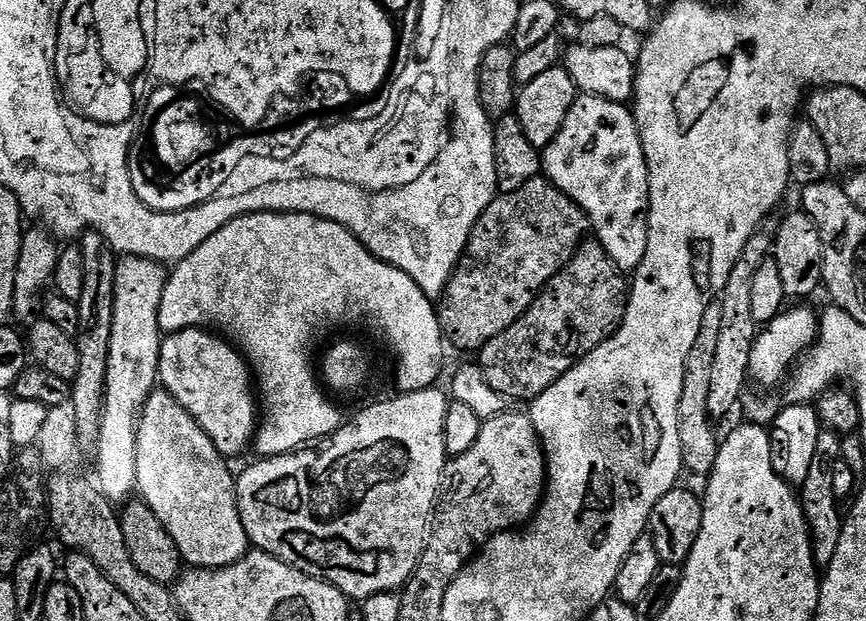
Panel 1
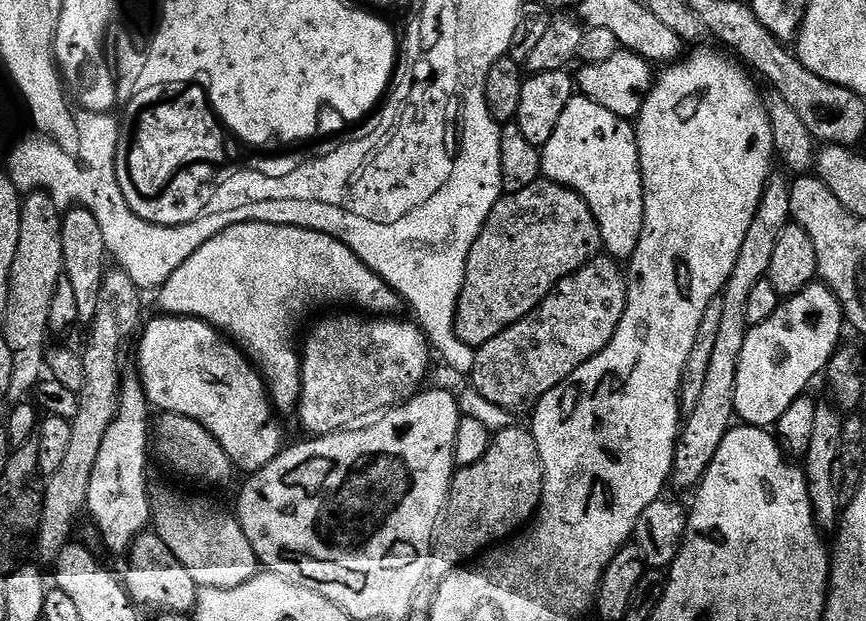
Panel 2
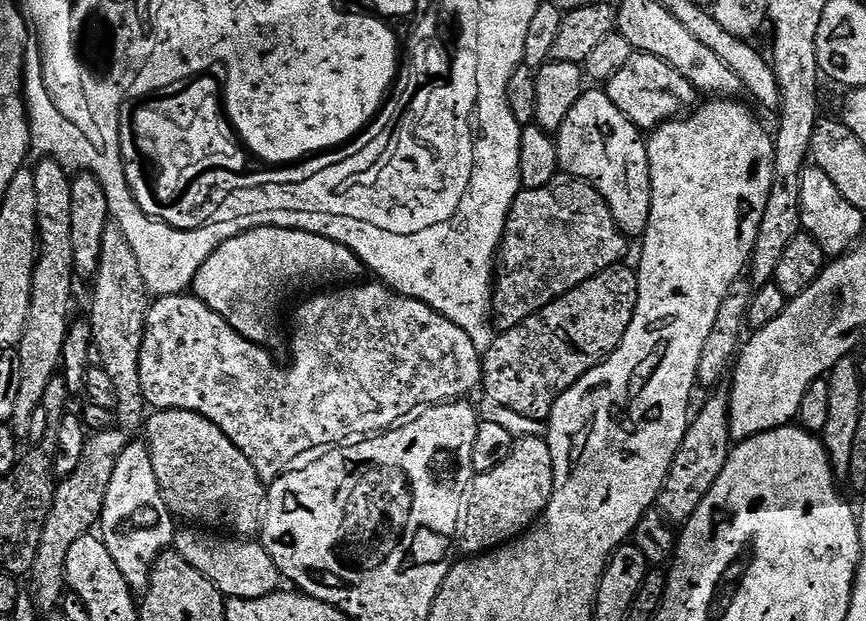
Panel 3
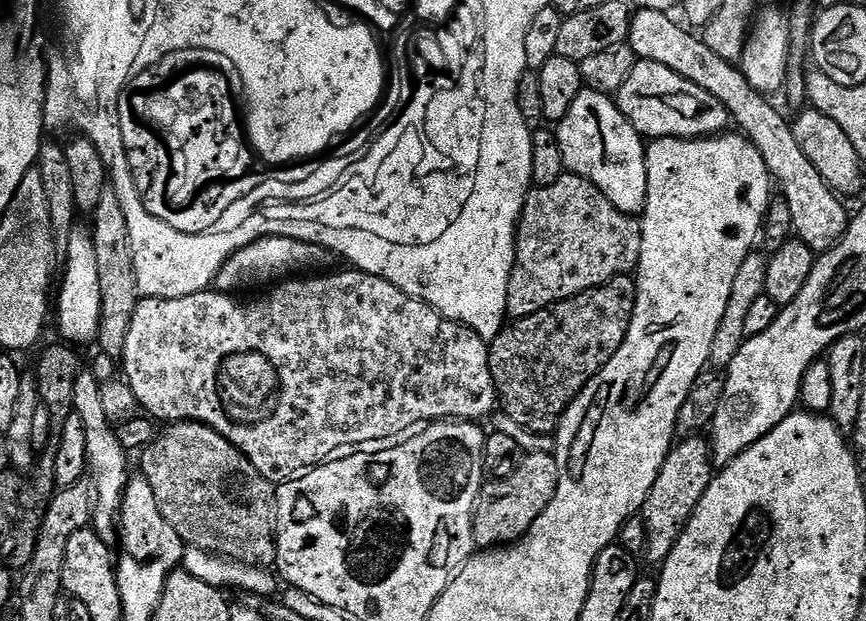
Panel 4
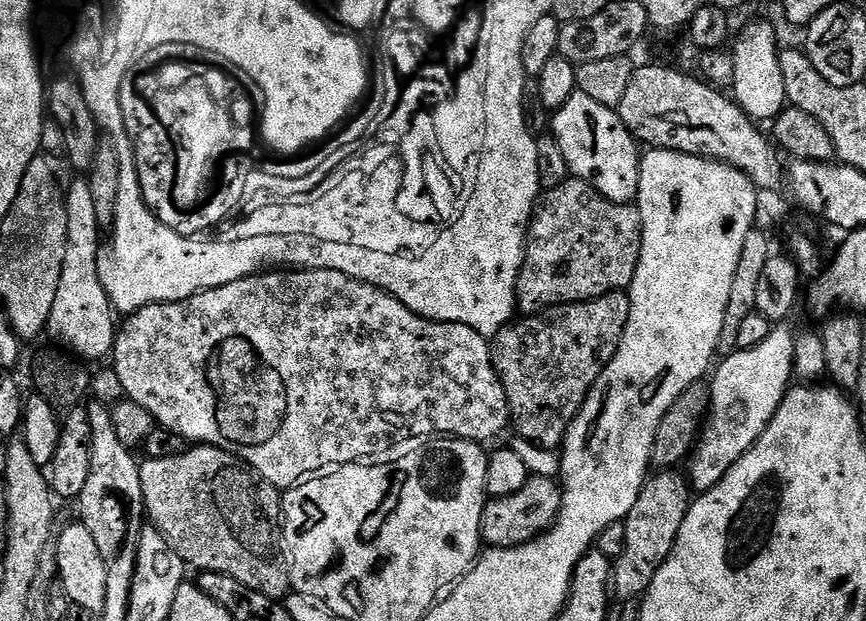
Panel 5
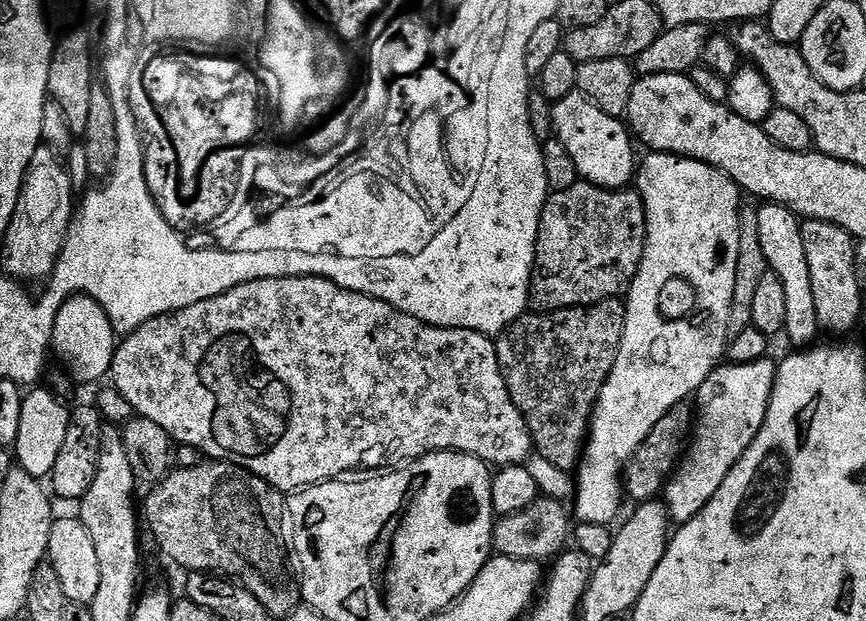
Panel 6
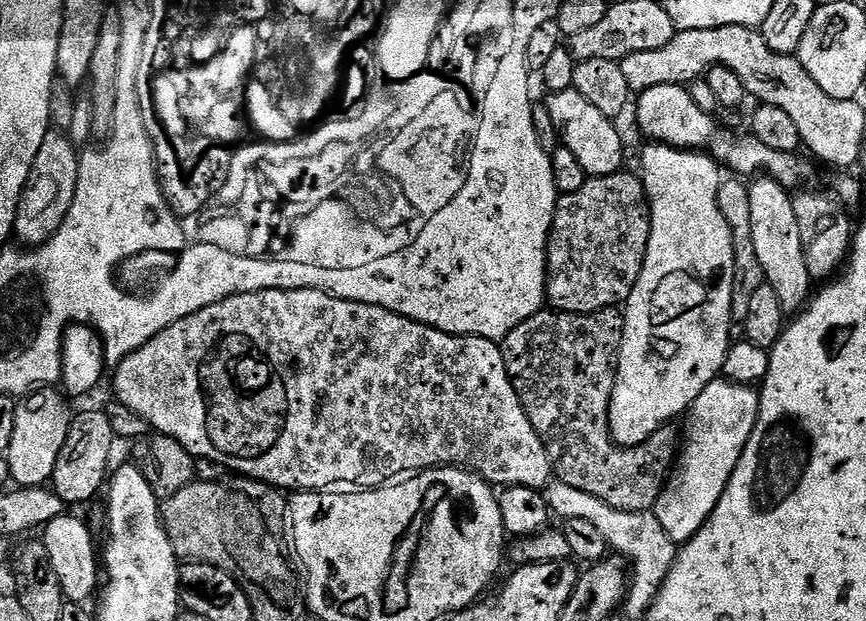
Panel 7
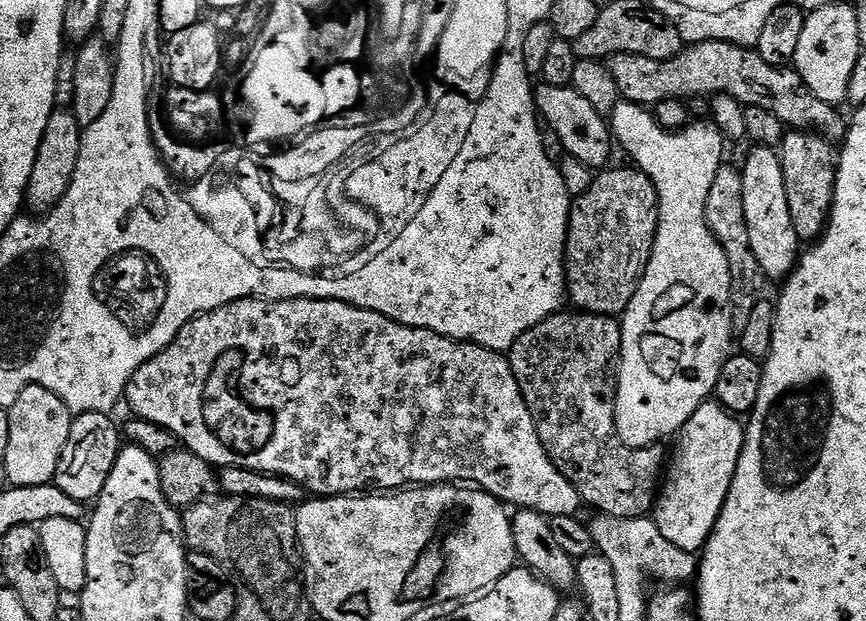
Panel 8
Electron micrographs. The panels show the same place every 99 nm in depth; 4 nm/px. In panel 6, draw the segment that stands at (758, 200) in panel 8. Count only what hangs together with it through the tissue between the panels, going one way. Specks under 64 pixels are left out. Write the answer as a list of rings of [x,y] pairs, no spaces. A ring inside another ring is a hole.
[[[764,202],[758,208],[758,238],[762,241],[762,254],[766,254],[771,272],[778,274],[786,293],[786,326],[783,335],[796,350],[804,350],[817,343],[816,335],[822,329],[818,310],[814,307],[814,294],[810,283],[810,269],[806,262],[806,246],[802,246],[802,220],[786,206]]]

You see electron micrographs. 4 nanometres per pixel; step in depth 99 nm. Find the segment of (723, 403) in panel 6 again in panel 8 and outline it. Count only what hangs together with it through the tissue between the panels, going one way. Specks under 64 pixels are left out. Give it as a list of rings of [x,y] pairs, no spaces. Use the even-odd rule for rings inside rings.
[[[715,399],[705,400],[698,410],[680,428],[675,437],[676,453],[671,453],[666,475],[662,480],[654,505],[654,519],[658,530],[667,541],[674,543],[686,552],[699,553],[705,542],[710,538],[714,526],[718,522],[718,514],[726,502],[726,494],[730,494],[730,486],[734,482],[734,474],[738,470],[738,458],[744,449],[745,425],[740,424],[735,415],[727,412]]]

